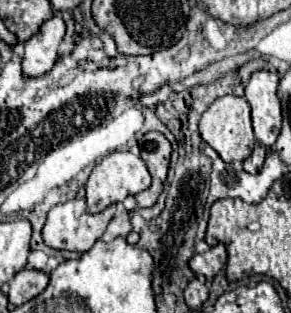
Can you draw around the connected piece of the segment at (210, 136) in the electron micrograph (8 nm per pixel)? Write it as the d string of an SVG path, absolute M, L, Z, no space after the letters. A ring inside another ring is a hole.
M222 96L218 98L200 118L200 134L202 140L208 142L218 156L224 162L234 162L234 160L246 160L256 144L254 132L252 132L252 122L250 122L250 106L246 98L238 96Z

